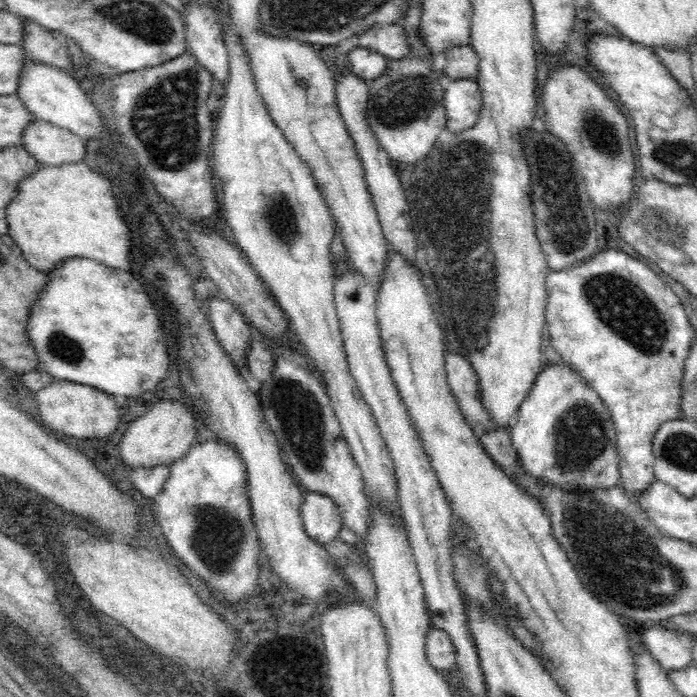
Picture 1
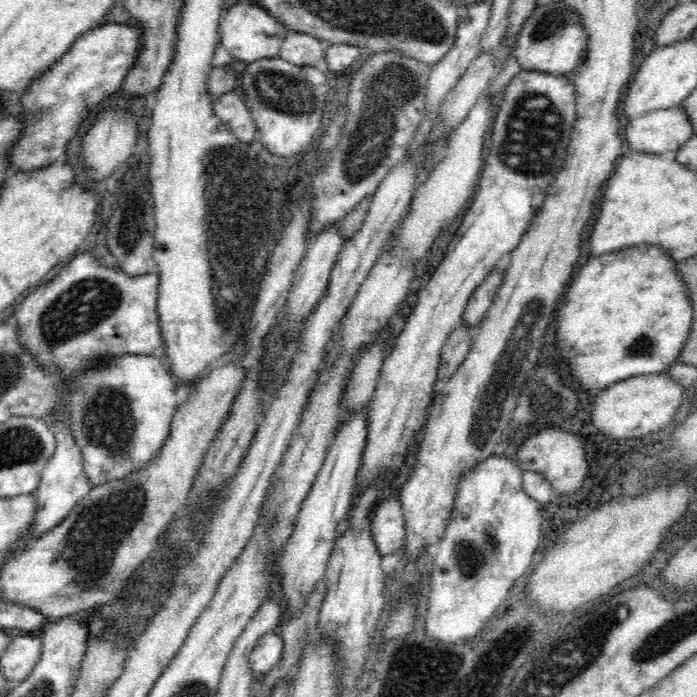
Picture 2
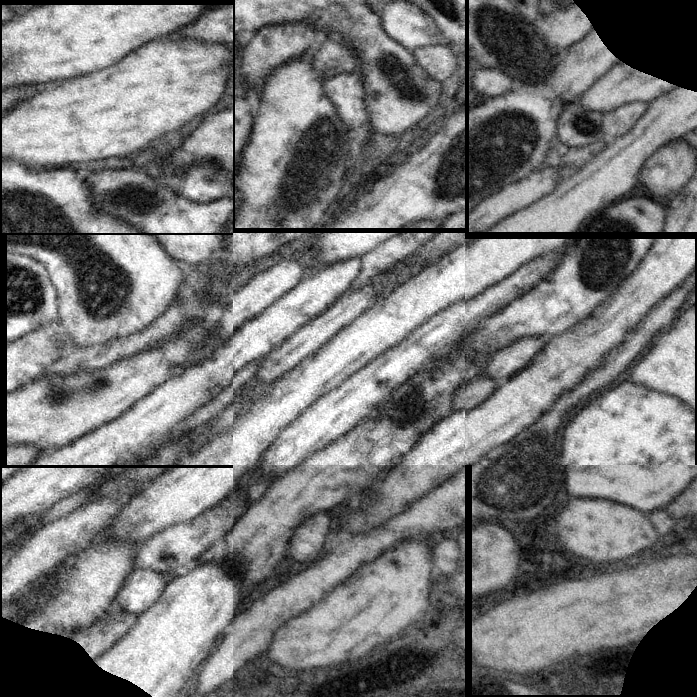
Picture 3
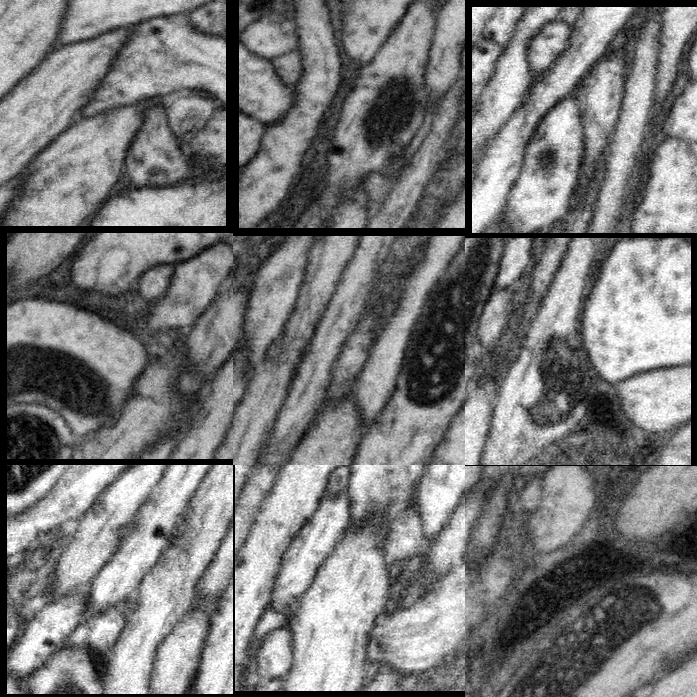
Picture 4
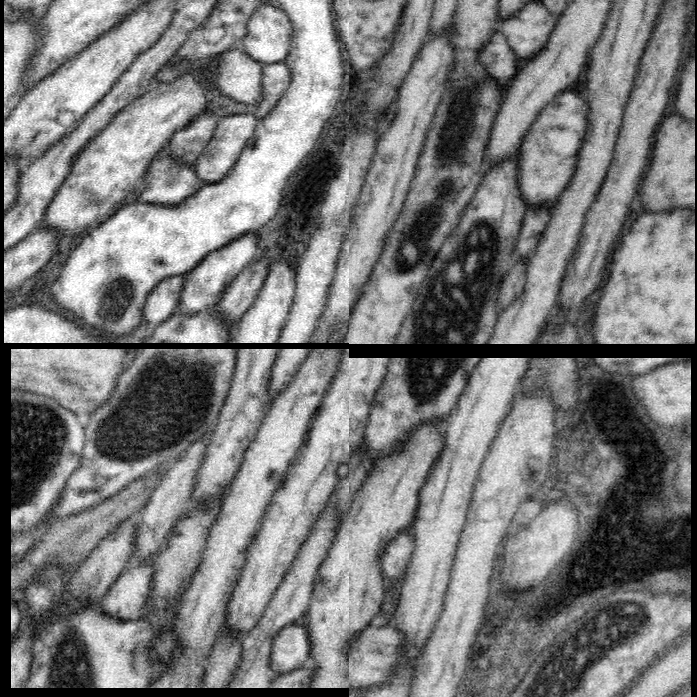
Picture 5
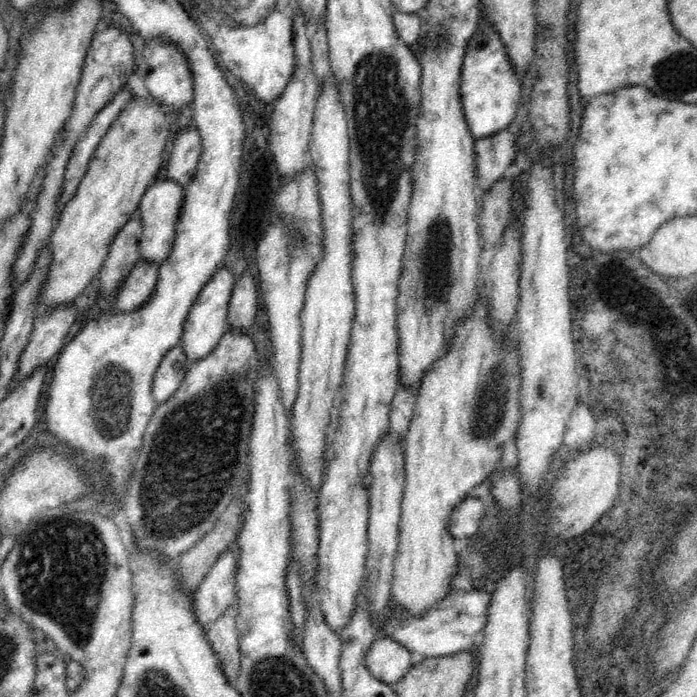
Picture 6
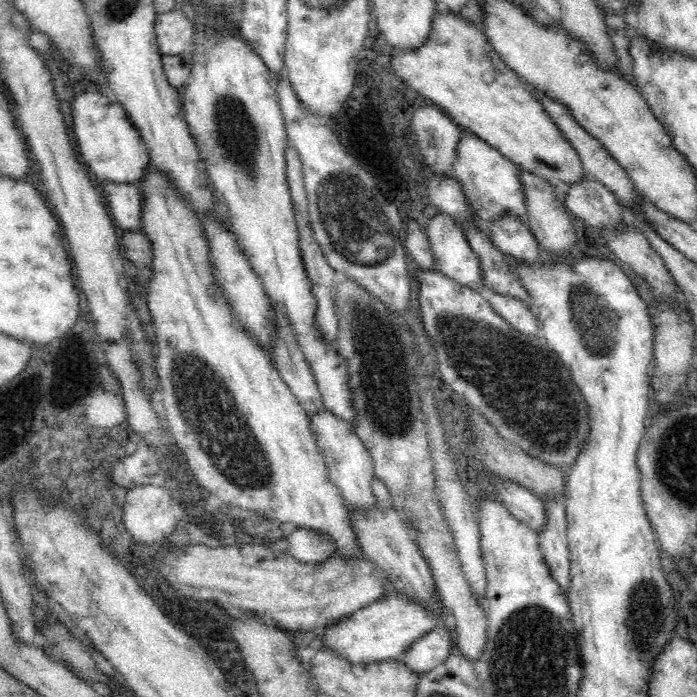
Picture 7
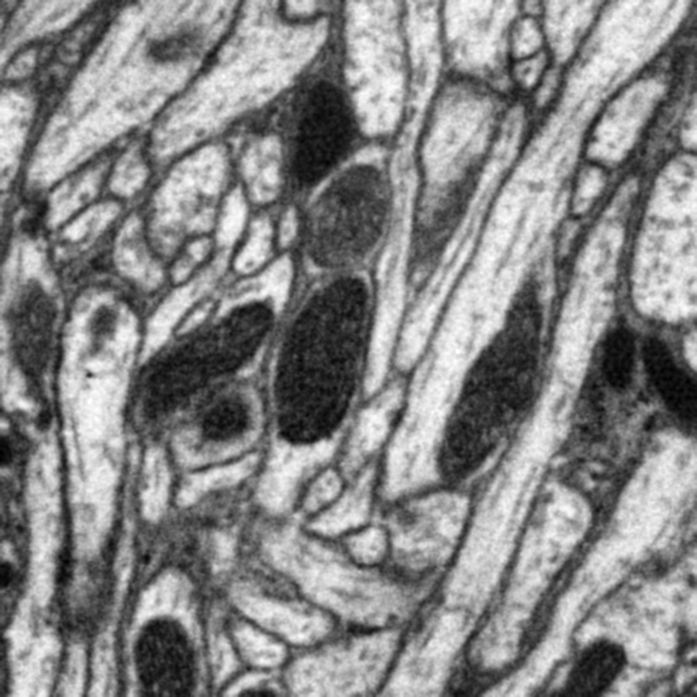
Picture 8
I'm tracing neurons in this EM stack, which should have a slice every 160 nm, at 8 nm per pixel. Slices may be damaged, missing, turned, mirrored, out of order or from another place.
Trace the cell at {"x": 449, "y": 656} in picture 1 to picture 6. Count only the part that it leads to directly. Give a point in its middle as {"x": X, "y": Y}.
{"x": 388, "y": 661}

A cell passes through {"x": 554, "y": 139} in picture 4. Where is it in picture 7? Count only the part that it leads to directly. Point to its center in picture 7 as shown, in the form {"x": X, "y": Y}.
{"x": 110, "y": 146}

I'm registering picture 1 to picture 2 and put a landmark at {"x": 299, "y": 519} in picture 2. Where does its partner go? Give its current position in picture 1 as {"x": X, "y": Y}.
{"x": 397, "y": 519}

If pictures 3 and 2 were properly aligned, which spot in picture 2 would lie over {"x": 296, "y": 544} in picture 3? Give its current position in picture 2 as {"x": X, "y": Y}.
{"x": 391, "y": 547}

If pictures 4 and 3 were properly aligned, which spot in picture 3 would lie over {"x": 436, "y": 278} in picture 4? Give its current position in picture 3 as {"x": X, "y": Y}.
{"x": 460, "y": 323}

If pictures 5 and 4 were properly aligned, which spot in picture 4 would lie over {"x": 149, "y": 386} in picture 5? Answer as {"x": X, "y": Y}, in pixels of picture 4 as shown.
{"x": 145, "y": 389}

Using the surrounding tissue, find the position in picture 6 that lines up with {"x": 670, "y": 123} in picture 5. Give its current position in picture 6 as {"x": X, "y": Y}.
{"x": 575, "y": 29}

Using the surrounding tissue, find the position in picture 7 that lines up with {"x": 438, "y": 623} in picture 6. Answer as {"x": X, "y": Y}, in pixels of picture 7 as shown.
{"x": 359, "y": 637}

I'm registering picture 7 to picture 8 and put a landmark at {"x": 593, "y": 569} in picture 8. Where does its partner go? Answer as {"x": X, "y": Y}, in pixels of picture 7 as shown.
{"x": 103, "y": 569}

